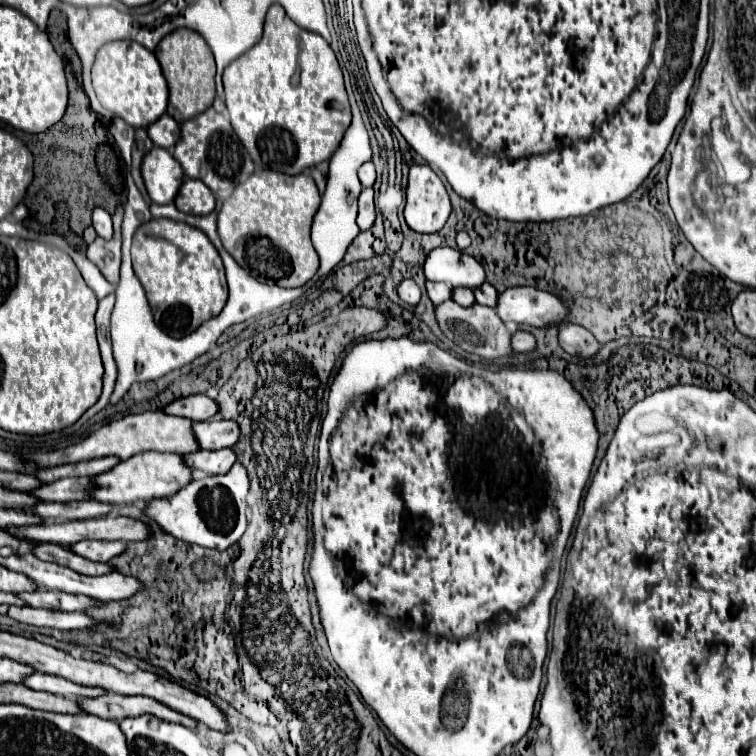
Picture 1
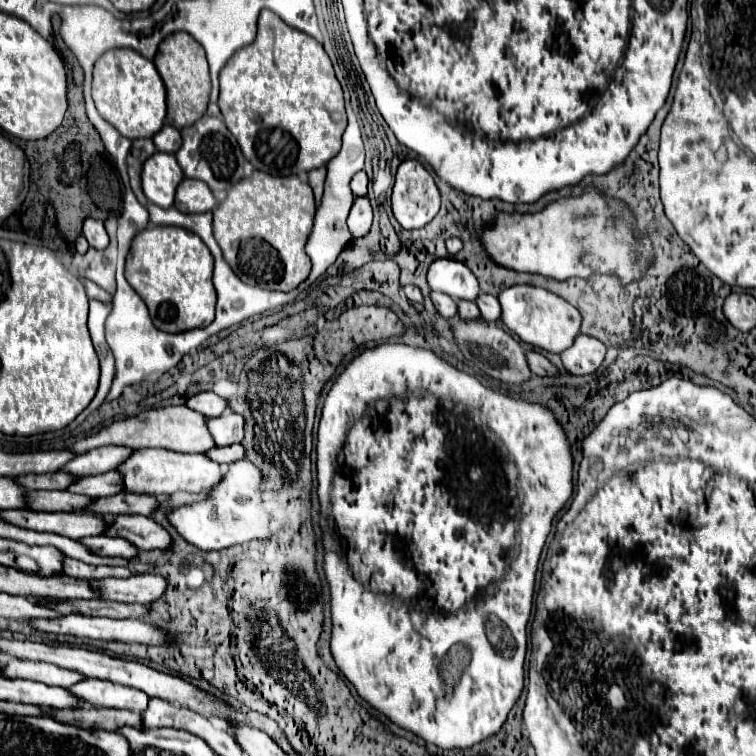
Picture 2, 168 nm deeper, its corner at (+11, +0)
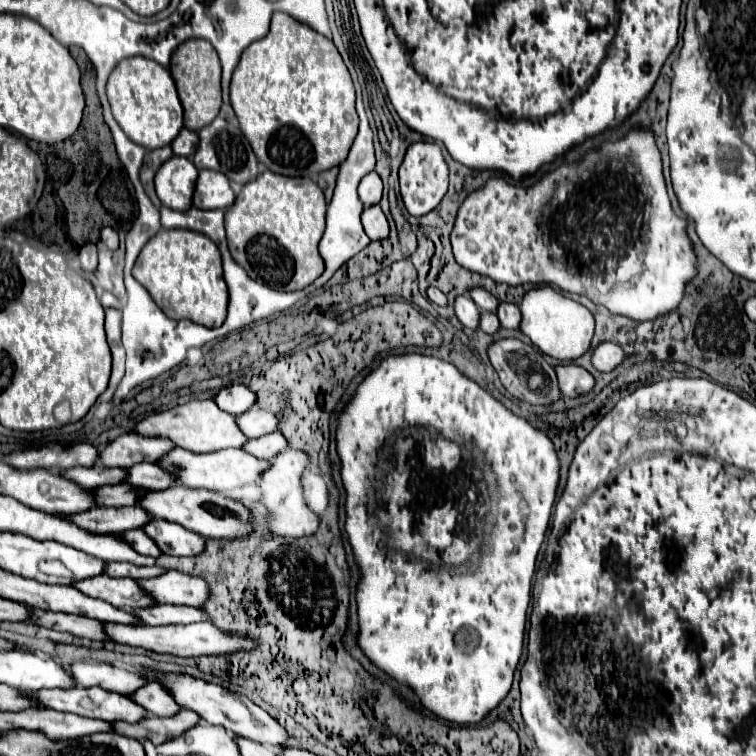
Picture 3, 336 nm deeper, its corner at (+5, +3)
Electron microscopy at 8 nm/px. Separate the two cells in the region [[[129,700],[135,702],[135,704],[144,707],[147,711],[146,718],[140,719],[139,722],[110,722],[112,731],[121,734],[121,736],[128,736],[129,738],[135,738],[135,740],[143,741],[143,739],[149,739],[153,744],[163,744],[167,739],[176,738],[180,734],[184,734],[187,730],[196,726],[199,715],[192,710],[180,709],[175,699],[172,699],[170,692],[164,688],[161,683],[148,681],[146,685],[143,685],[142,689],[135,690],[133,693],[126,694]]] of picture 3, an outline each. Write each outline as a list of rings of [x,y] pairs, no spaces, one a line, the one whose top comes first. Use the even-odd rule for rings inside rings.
[[[148,681],[146,685],[143,685],[142,689],[126,695],[129,700],[144,707],[150,716],[172,716],[180,709],[175,699],[170,696],[170,692],[158,682]]]
[[[179,709],[174,715],[167,717],[150,716],[140,719],[139,722],[110,722],[112,731],[135,738],[135,740],[143,741],[149,739],[153,744],[163,744],[167,739],[176,738],[180,734],[184,734],[187,730],[196,726],[199,715],[192,710]]]

